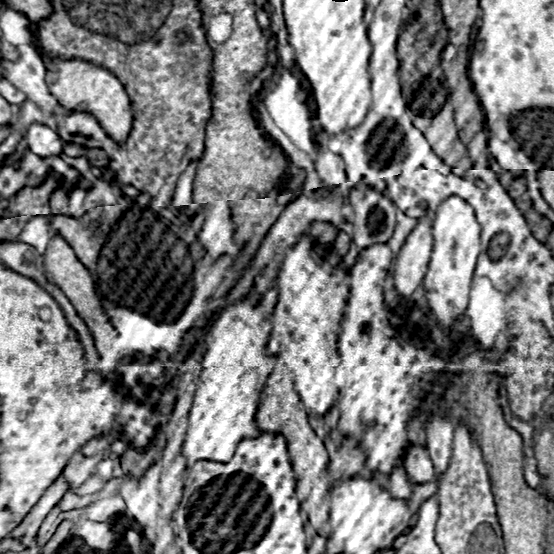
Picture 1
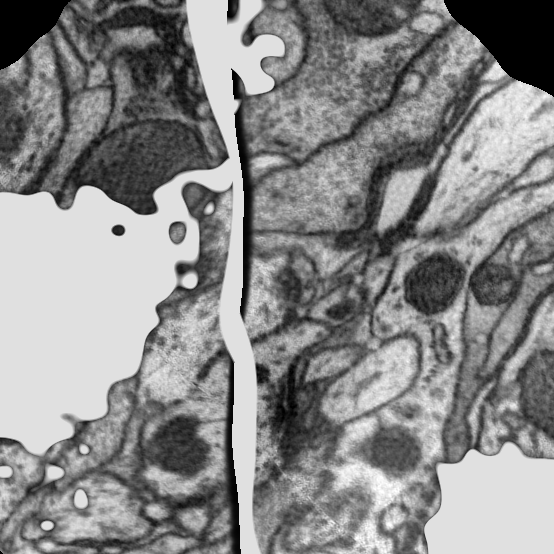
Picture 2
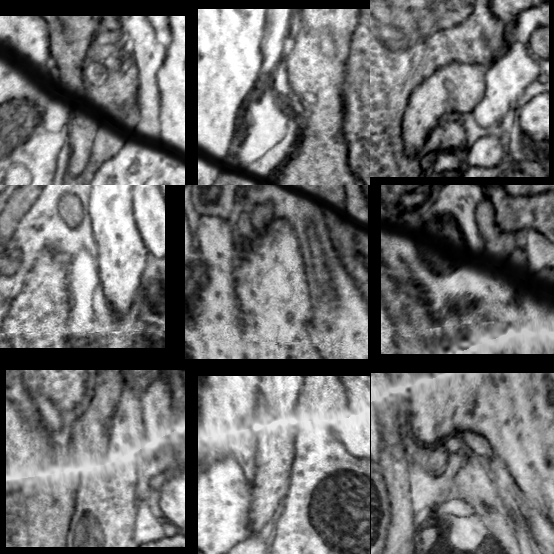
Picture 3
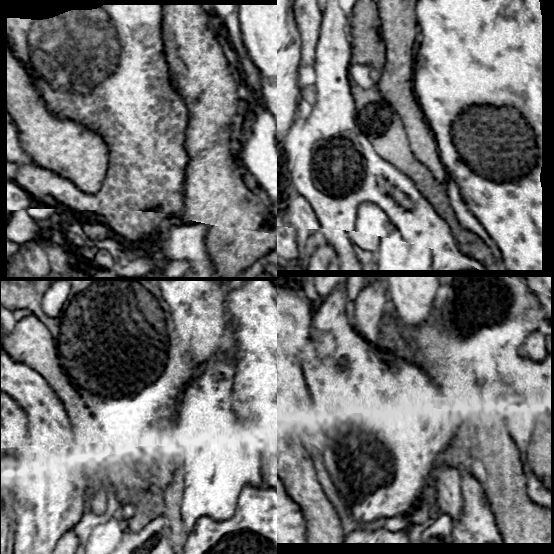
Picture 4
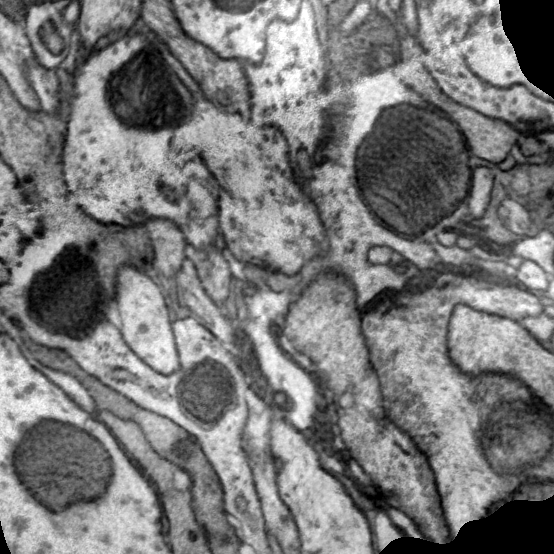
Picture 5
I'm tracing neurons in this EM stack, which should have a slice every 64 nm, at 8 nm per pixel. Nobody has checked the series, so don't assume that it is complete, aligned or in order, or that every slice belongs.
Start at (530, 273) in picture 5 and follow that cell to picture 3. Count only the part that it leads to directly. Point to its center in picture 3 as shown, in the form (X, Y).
(486, 152)

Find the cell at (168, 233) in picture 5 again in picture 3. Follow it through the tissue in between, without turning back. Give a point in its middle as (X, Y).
(152, 216)

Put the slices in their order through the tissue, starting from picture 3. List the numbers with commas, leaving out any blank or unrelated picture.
3, 1, 2, 4, 5

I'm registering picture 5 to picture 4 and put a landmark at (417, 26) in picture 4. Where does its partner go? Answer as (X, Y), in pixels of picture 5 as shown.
(170, 548)

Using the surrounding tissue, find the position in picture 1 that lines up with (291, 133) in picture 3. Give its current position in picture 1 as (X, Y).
(258, 112)

